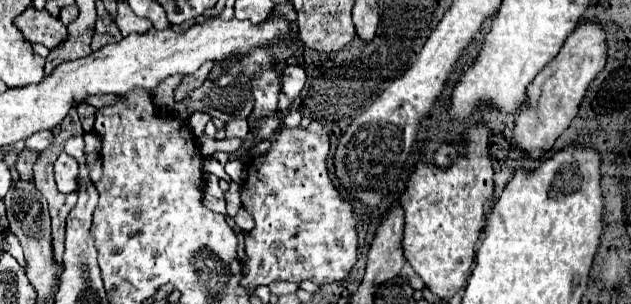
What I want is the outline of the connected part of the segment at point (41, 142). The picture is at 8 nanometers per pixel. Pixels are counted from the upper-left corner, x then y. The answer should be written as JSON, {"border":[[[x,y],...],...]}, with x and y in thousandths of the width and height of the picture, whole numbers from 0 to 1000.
{"border":[[[67,428],[67,434],[60,434],[60,441],[51,441],[48,454],[41,454],[41,487],[48,487],[48,493],[70,493],[73,480],[79,480],[79,454],[86,454],[86,441],[82,434],[76,434],[76,428]]]}

